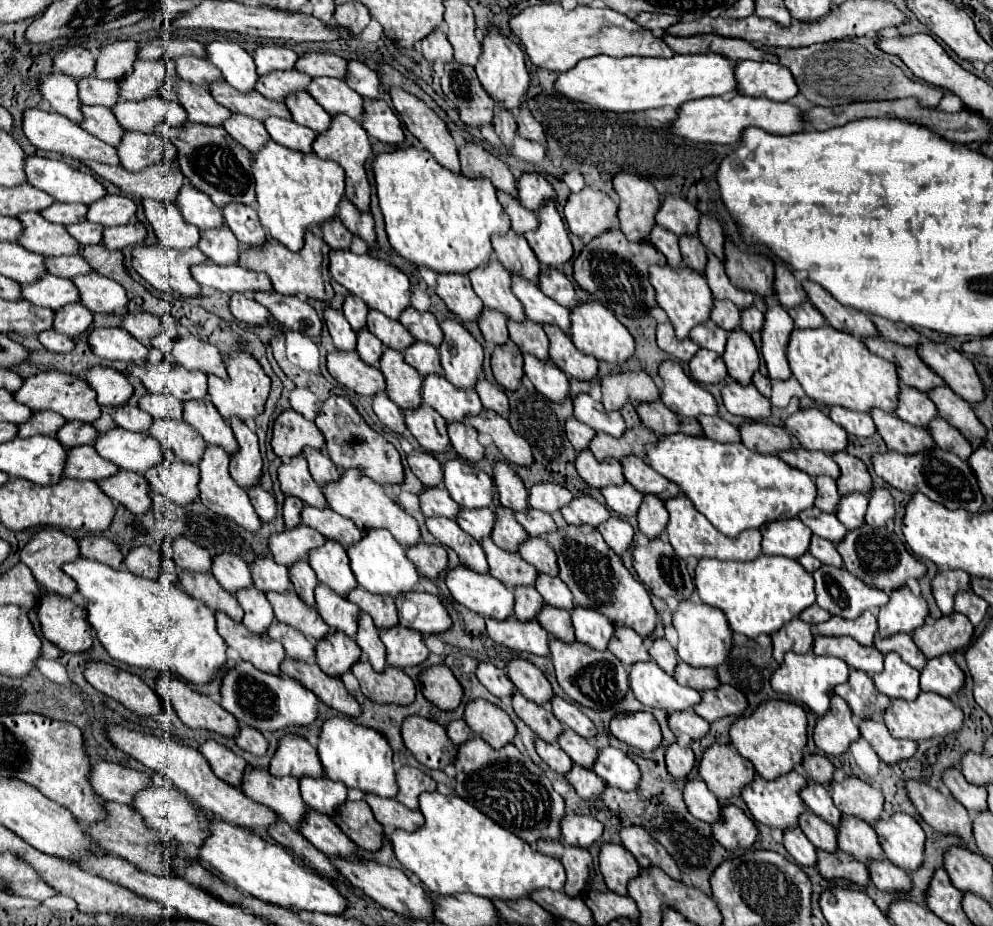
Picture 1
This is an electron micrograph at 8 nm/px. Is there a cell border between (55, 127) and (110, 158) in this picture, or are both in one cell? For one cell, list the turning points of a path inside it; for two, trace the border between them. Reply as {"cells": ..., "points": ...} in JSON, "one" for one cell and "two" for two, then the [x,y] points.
{"cells":"one","points":[[103,147]]}

